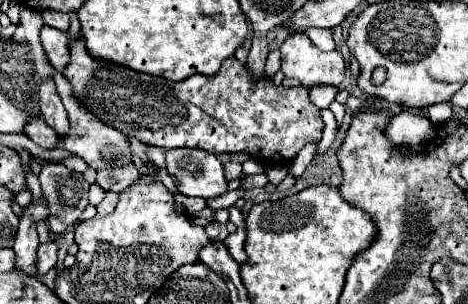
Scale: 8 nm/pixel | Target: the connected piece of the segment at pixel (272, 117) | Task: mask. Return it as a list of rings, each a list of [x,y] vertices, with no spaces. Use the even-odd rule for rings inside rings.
[[[83,37],[69,41],[71,61],[63,75],[71,83],[77,101],[95,113],[105,125],[119,129],[141,143],[163,147],[199,147],[213,155],[245,151],[259,159],[287,163],[309,141],[319,141],[323,119],[309,101],[307,87],[275,87],[261,79],[257,85],[249,79],[245,65],[235,57],[223,61],[215,75],[191,75],[185,81],[167,81],[147,73],[115,65],[113,61],[93,59],[83,45]]]

